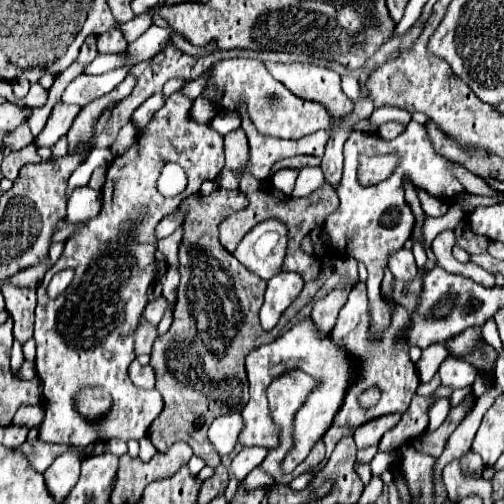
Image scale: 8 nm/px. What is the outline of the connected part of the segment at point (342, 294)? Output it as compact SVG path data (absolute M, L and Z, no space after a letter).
M351 284L347 286L337 286L333 288L327 296L323 296L315 306L313 306L313 312L311 312L311 318L313 322L317 324L319 332L331 332L335 322L337 322L337 314L339 310L345 306L347 302L347 296L349 296L349 290L351 290Z

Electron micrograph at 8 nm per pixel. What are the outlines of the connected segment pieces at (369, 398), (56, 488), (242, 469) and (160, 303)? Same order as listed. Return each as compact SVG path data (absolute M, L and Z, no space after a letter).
M373 387L361 394L359 402L364 408L369 408L378 402L380 396L381 392L379 392L379 389Z
M63 452L61 456L57 456L55 464L51 464L45 470L45 484L51 490L51 496L57 500L63 500L73 486L77 484L79 478L79 464L81 458L73 452Z
M259 446L243 448L243 450L235 456L235 460L233 460L233 464L231 464L231 470L233 470L233 474L235 474L239 480L243 480L251 470L255 470L255 468L265 460L265 456L267 456L267 448L259 448Z
M161 296L161 298L155 298L155 300L149 302L147 308L145 308L145 320L151 322L153 326L157 326L157 324L161 322L165 310L167 310L167 302L165 302L165 298L163 298L163 296Z

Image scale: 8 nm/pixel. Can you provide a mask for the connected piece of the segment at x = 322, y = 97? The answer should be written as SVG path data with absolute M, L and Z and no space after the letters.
M265 62L273 78L285 84L287 90L299 98L323 104L333 118L343 118L353 110L353 102L341 92L341 78L337 72L313 64L277 64Z

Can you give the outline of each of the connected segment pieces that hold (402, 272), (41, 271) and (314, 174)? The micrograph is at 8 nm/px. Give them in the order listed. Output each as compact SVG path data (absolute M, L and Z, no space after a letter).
M397 250L389 256L388 267L397 280L409 282L417 276L417 264L411 250Z
M45 260L45 262L39 262L37 266L29 266L29 270L21 270L21 272L17 272L13 278L9 278L9 282L11 282L11 284L15 284L15 286L29 286L29 288L37 288L37 286L39 286L39 282L43 280L43 276L45 276L47 268L51 268L51 264L53 264L53 262Z
M301 168L299 170L299 178L297 178L297 184L295 184L295 190L293 190L293 198L299 198L299 196L309 196L313 190L317 190L321 184L325 182L323 174L319 168Z

